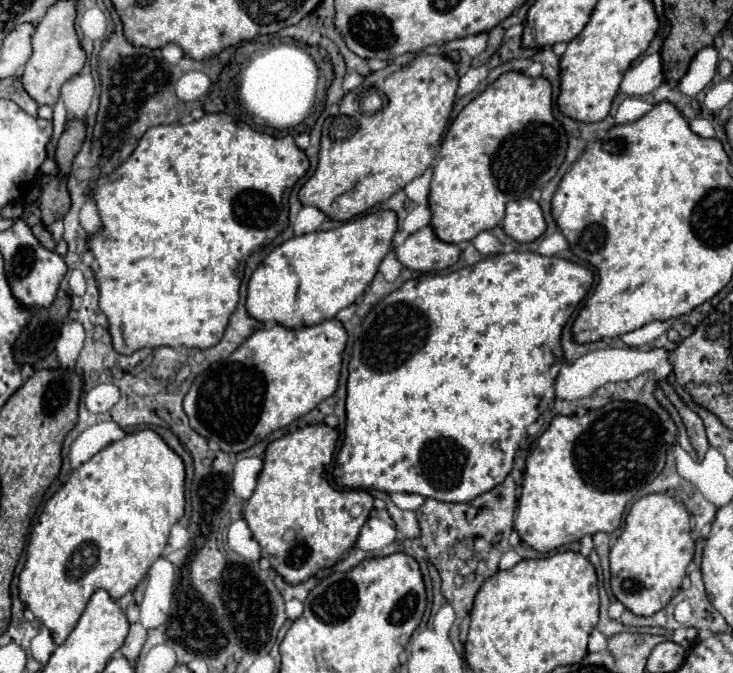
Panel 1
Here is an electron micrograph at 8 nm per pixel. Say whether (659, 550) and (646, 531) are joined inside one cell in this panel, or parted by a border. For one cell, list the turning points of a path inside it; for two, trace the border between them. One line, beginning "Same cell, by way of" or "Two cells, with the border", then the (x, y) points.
Same cell, by way of (657, 540)

